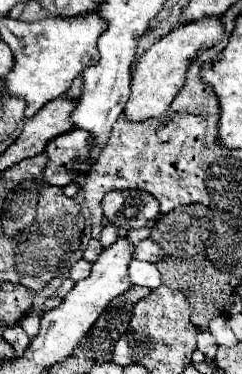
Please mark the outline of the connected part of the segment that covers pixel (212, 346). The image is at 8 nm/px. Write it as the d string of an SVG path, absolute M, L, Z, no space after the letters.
M199 330L199 332L197 332L197 348L199 348L207 358L215 358L217 340L213 338L213 334L211 334L209 330Z

